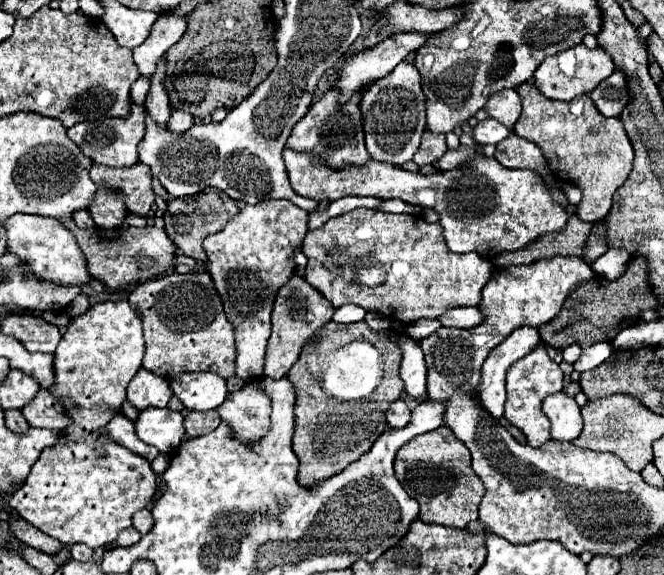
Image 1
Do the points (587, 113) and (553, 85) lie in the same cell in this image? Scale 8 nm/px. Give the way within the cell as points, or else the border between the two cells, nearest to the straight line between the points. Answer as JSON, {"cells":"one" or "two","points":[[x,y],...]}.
{"cells":"two","points":[[532,81],[534,87],[538,89],[538,91],[542,93],[542,95],[546,97],[547,100],[570,102],[577,99],[578,97],[589,95]]}

